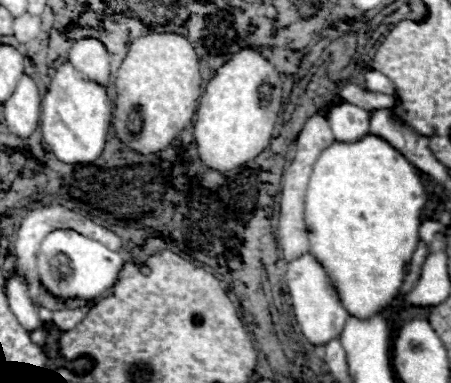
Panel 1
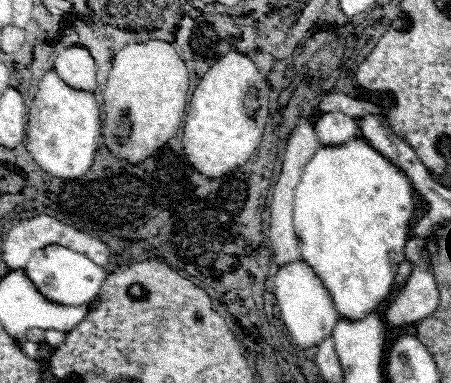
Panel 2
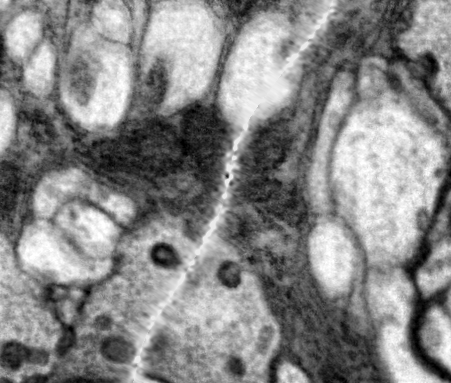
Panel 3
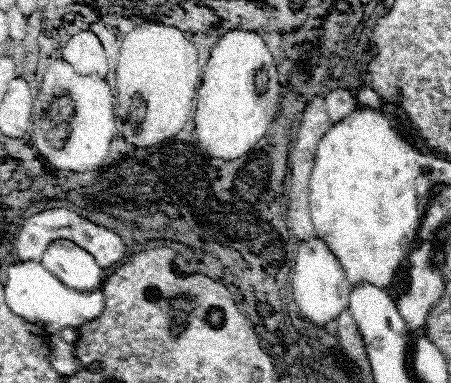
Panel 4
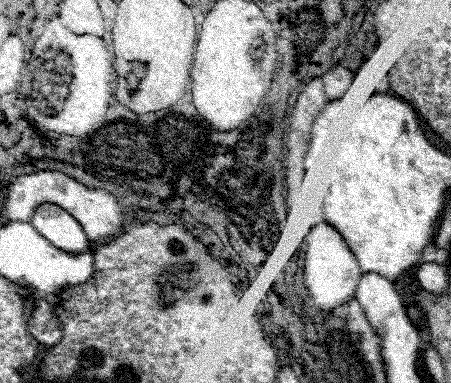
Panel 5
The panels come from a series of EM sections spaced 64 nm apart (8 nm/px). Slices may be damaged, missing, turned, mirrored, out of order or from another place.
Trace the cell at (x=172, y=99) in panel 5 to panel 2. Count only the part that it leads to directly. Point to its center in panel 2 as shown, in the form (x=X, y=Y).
(x=146, y=96)

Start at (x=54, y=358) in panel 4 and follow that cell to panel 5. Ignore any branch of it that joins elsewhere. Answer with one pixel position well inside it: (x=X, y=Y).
(x=47, y=329)

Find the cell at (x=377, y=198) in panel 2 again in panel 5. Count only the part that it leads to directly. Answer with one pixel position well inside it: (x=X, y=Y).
(x=384, y=179)

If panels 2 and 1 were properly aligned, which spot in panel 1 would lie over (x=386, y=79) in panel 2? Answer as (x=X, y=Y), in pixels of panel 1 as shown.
(x=401, y=67)

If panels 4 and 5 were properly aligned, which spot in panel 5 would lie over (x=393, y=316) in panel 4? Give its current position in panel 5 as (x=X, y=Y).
(x=402, y=318)

